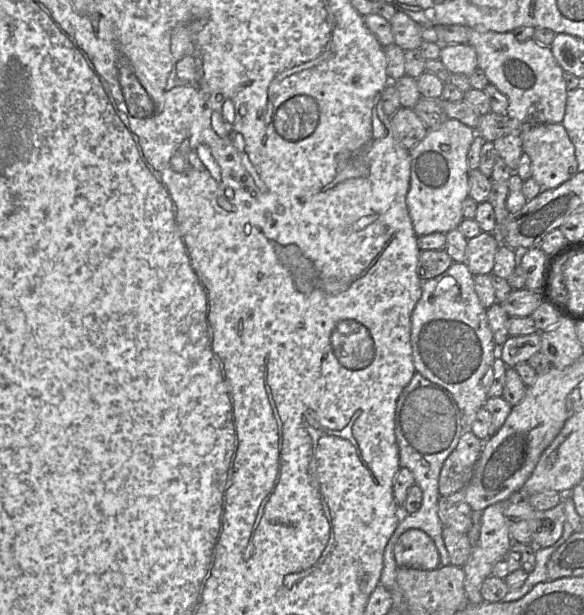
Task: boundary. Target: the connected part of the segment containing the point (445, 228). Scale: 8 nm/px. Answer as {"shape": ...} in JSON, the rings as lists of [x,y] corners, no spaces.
{"shape":[[[448,118],[437,128],[428,129],[425,137],[408,150],[411,168],[406,203],[417,236],[446,234],[458,228],[463,219],[463,203],[469,195],[467,155],[476,135],[474,129]]]}

